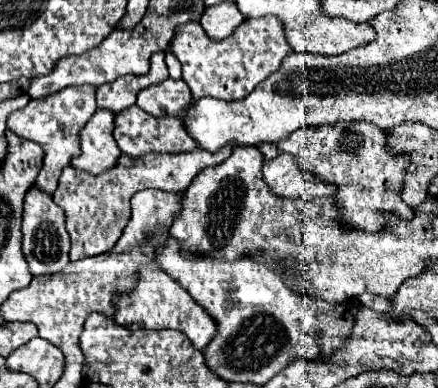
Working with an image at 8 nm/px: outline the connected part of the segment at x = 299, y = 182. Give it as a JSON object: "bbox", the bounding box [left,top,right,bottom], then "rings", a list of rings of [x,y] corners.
{"bbox":[262,154,334,200],"rings":[[[278,154],[272,160],[264,160],[262,166],[262,180],[270,186],[272,194],[278,194],[278,198],[298,200],[298,198],[316,198],[316,196],[332,196],[334,186],[328,186],[326,182],[320,182],[312,178],[310,174],[304,174],[296,158],[290,154]]]}

